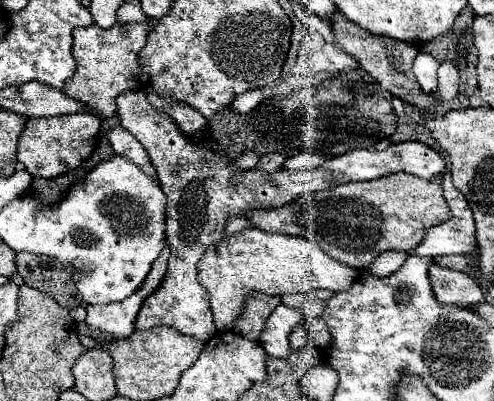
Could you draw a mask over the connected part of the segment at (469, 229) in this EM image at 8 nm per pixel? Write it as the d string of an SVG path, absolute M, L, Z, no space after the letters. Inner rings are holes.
M443 173L443 189L453 217L437 227L429 227L429 231L425 231L425 239L419 243L415 253L425 257L475 253L475 221L467 199L461 195L461 191L453 187L451 173Z

